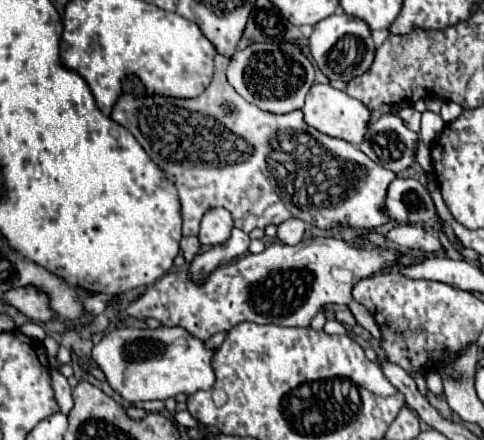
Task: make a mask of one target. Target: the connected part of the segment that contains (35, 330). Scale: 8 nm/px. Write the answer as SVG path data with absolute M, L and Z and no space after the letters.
M27 321L19 327L19 330L26 336L36 339L37 341L43 341L46 337L46 332L42 325L33 321Z

